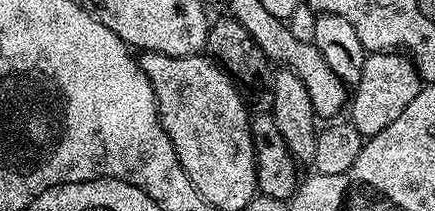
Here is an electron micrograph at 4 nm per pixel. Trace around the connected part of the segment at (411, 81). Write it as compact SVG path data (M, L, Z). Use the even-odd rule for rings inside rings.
M367 53L360 80L348 102L349 121L362 133L363 139L376 136L384 132L384 128L388 128L388 124L392 124L392 120L396 120L396 116L408 108L408 104L412 104L419 89L418 69L405 53Z

